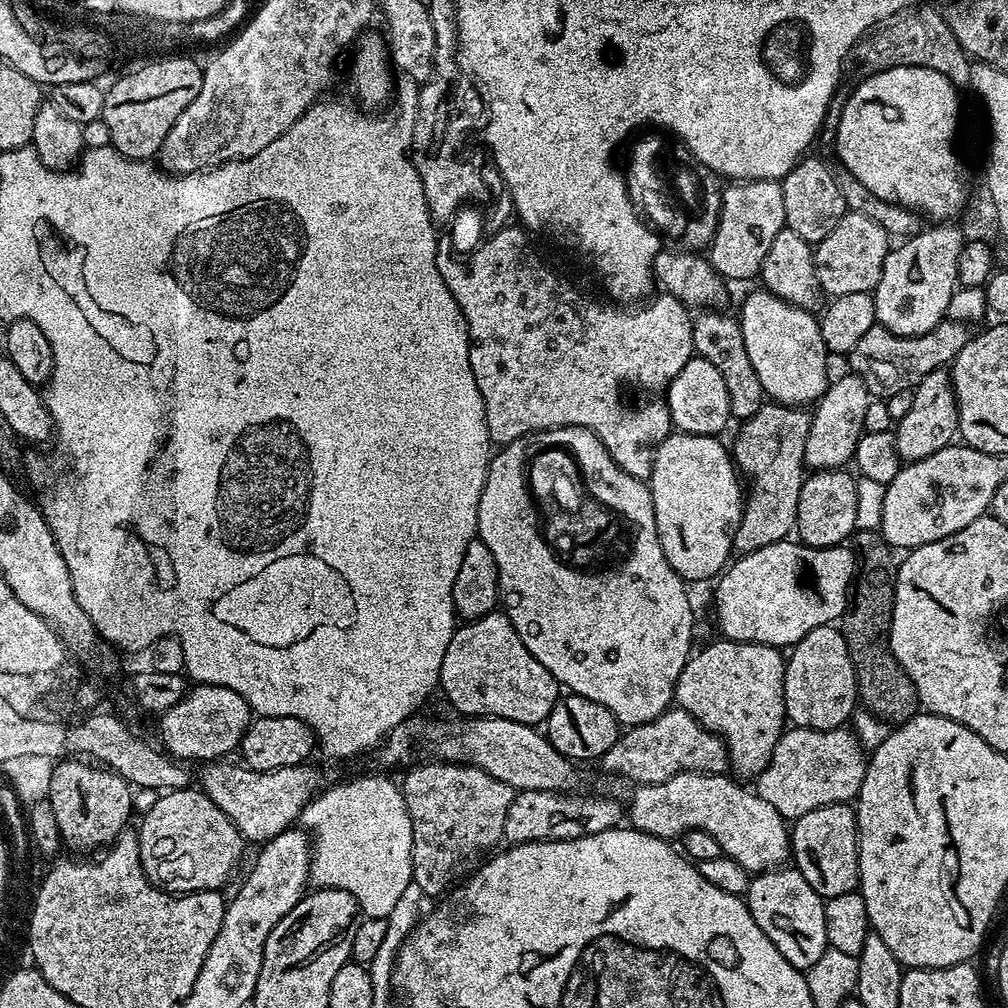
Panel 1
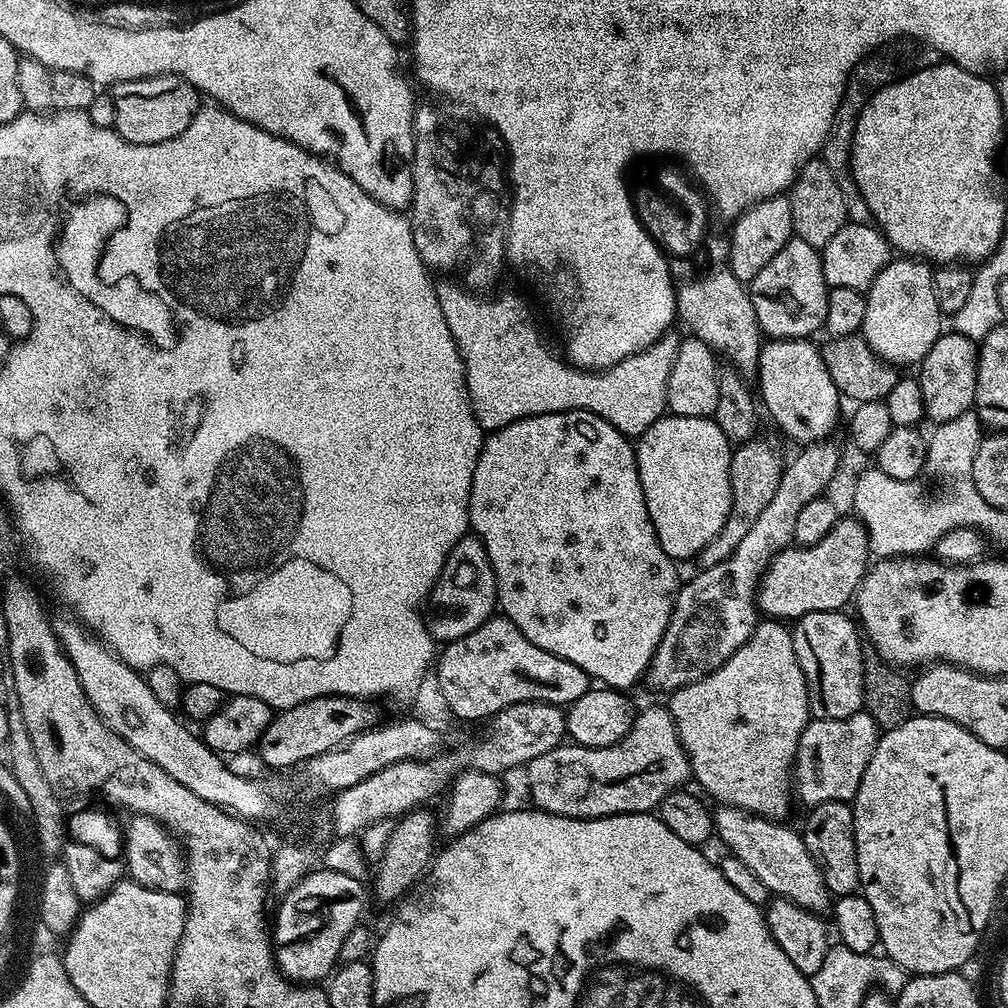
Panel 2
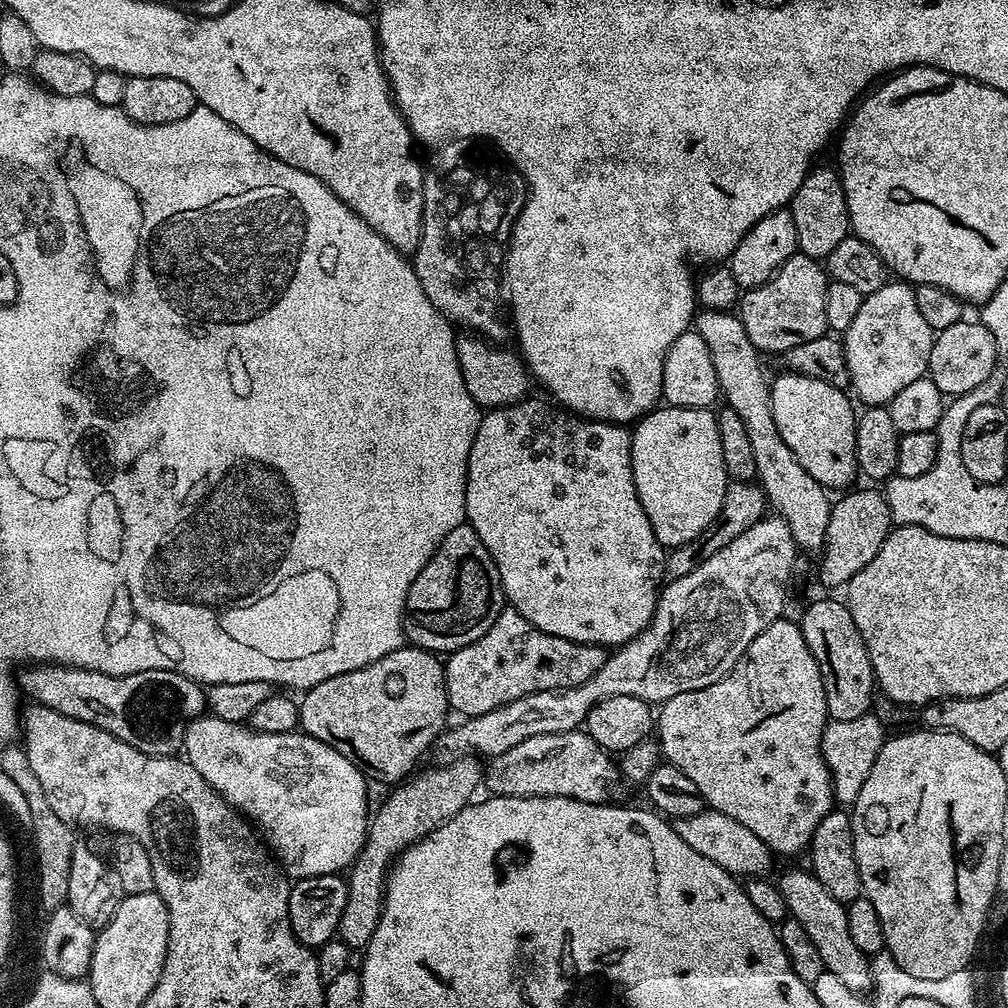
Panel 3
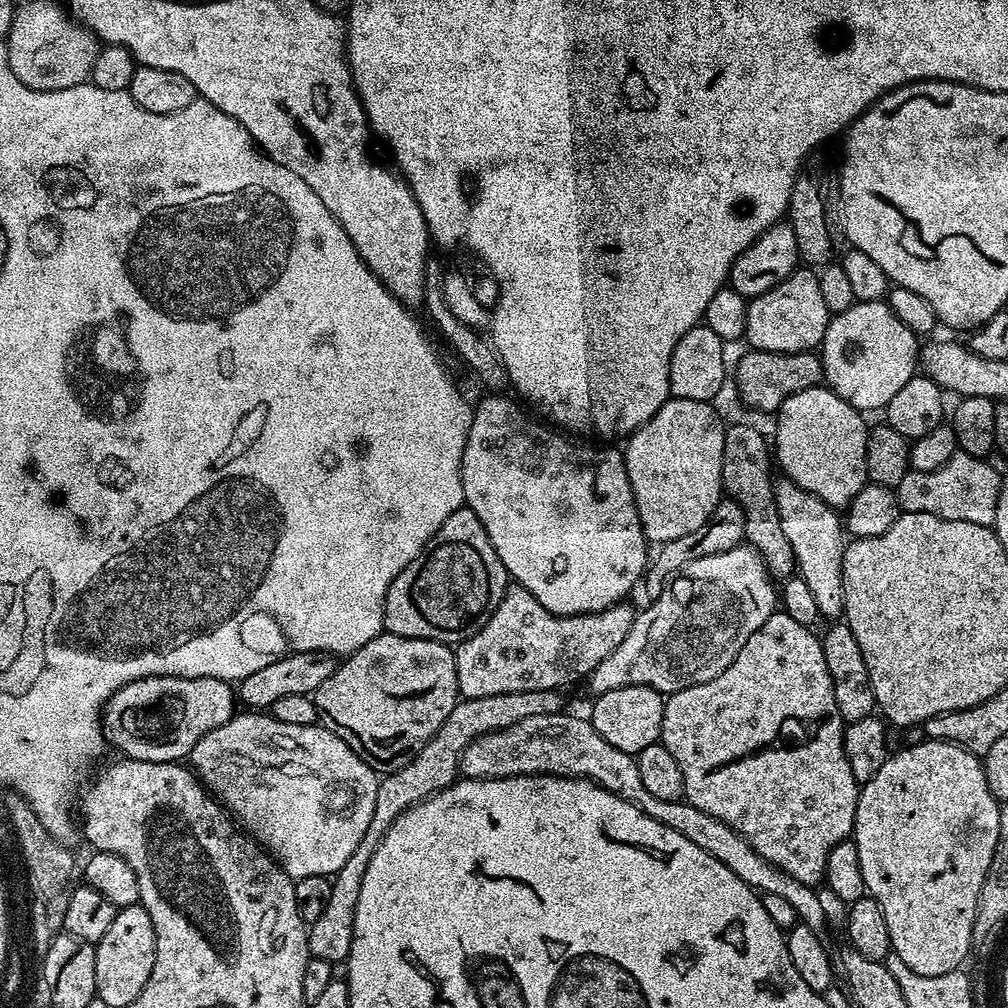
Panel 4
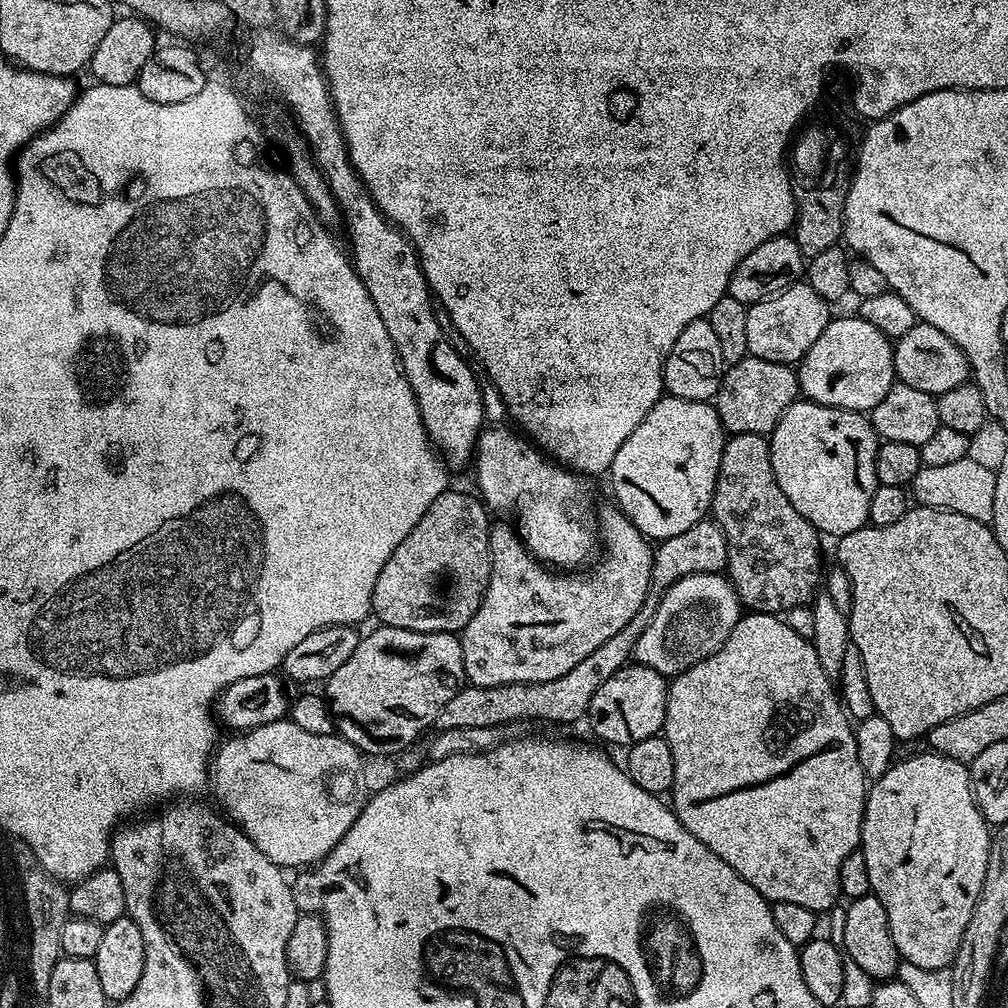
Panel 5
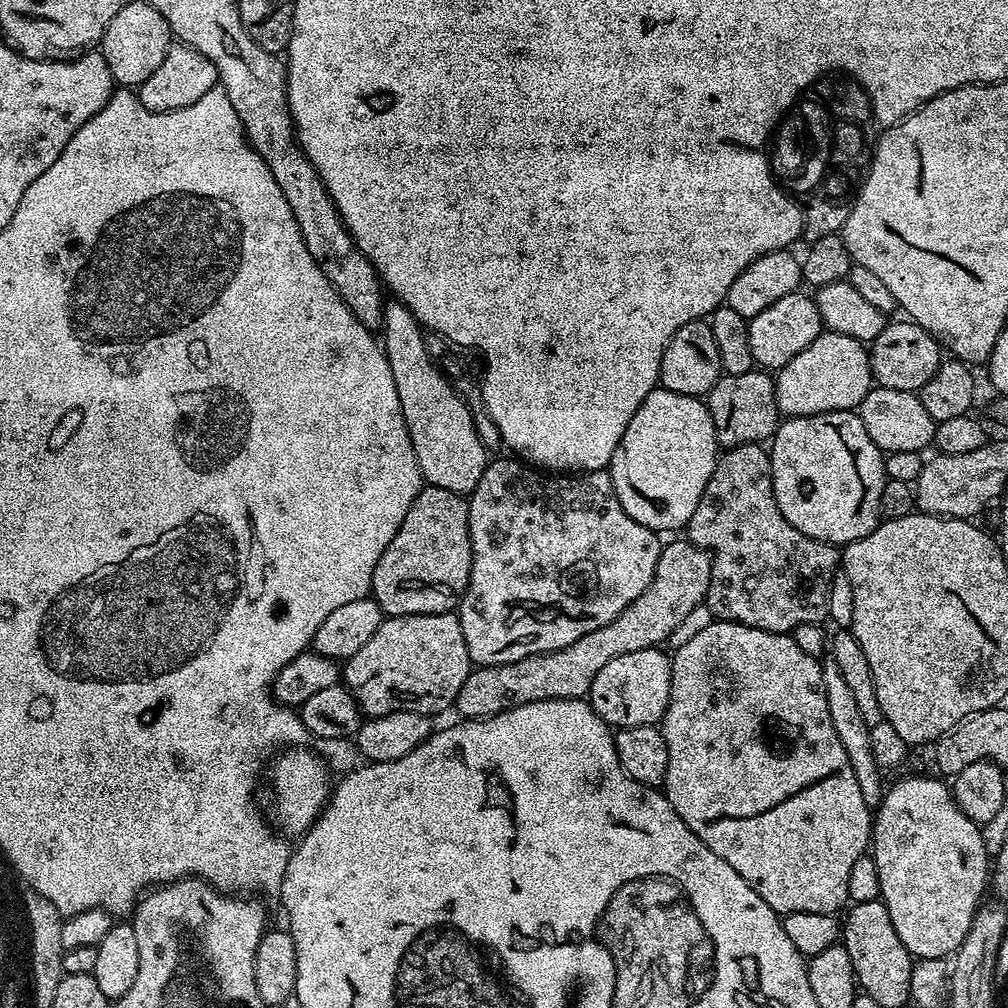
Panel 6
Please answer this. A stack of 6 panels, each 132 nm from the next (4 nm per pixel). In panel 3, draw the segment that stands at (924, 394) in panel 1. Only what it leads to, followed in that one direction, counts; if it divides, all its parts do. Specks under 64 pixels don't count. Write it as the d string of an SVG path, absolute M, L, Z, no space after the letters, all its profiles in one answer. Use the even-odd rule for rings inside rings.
M965 318L954 326L946 326L946 330L935 333L926 375L946 398L966 394L968 390L973 390L974 386L981 385L998 363L994 334L990 334L984 324L972 320Z

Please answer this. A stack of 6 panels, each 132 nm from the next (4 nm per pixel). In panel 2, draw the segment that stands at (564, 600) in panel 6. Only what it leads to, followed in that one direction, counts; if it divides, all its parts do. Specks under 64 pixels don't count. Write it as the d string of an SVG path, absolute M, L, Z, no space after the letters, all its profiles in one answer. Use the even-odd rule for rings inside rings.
M503 614L493 615L478 630L466 634L462 638L443 645L438 659L434 664L436 684L440 687L440 696L444 704L460 720L487 721L499 712L505 712L515 704L555 704L557 706L570 706L582 694L586 694L590 687L590 678L574 662L566 662L530 642L514 622L510 622Z

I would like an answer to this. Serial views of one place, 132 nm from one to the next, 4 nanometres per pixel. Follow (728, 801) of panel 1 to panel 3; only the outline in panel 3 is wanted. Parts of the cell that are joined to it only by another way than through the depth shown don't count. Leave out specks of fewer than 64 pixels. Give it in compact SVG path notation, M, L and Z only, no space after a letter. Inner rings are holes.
M792 868L789 872L784 872L778 879L778 887L782 898L786 898L788 916L806 930L806 935L810 937L810 942L818 946L818 954L822 954L824 971L830 974L838 974L850 990L864 994L872 987L872 966L869 957L864 955L862 950L854 943L854 937L850 934L850 926L846 923L847 907L834 898L818 882L818 878L812 875L811 871L800 868Z

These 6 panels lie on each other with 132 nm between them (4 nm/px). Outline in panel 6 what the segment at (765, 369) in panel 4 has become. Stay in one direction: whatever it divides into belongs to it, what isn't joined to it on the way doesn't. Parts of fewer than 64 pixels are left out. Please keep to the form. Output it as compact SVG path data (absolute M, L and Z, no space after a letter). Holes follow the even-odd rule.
M764 370L746 374L721 375L706 397L708 413L714 422L717 445L727 450L743 444L771 441L782 413L776 406L776 386L773 377Z

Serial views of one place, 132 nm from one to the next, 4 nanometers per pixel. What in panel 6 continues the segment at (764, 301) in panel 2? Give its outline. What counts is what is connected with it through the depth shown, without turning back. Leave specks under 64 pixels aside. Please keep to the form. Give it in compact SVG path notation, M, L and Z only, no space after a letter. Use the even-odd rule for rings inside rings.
M804 290L786 294L786 298L778 298L774 306L766 306L762 314L748 320L752 363L764 370L784 368L786 362L790 362L790 358L802 354L802 350L813 344L823 331L824 319L820 317L815 299L811 295L807 296Z

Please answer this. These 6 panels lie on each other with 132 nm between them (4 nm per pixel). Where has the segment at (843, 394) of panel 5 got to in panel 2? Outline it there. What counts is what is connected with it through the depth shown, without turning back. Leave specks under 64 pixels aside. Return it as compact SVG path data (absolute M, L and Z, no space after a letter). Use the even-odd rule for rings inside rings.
M893 258L866 289L868 305L862 335L881 361L892 366L919 365L942 334L942 313L932 289L932 274L933 269L923 259Z

